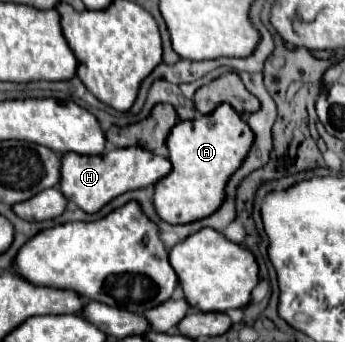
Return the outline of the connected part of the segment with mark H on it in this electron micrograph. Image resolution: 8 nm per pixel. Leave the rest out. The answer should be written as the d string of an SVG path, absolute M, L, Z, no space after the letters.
M124 147L112 149L100 155L78 155L78 153L64 153L62 155L62 169L60 169L60 191L62 195L76 203L86 213L96 213L104 203L110 199L140 187L150 187L168 171L172 169L166 157L158 157L152 151L142 151L142 147Z

